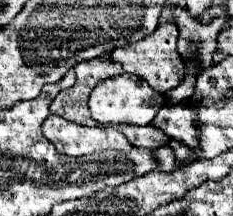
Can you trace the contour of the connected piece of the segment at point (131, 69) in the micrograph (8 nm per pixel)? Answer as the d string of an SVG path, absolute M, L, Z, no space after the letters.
M161 23L155 29L155 33L151 33L149 37L143 37L143 41L115 49L111 53L111 59L115 63L121 63L125 73L135 73L141 79L145 79L149 87L155 89L157 93L167 93L169 89L177 87L185 75L185 63L177 53L177 25L175 23Z

